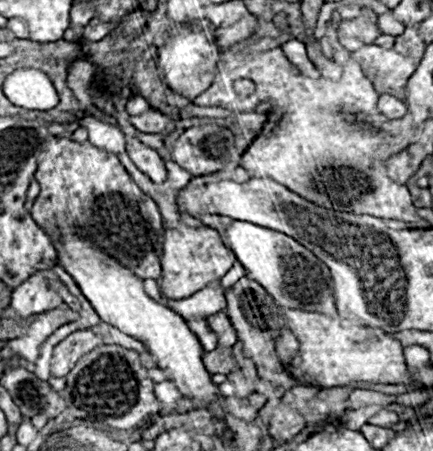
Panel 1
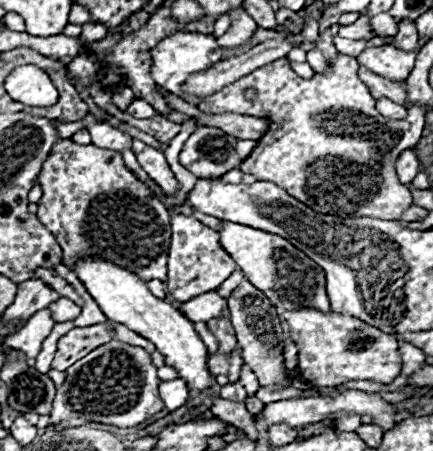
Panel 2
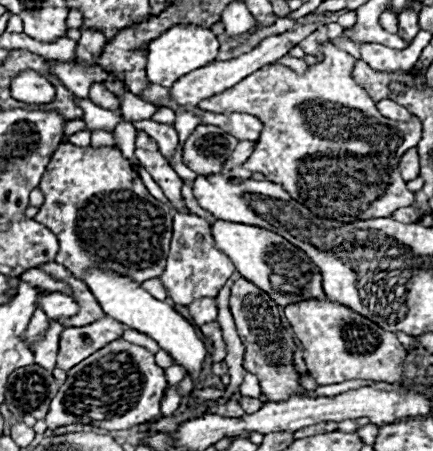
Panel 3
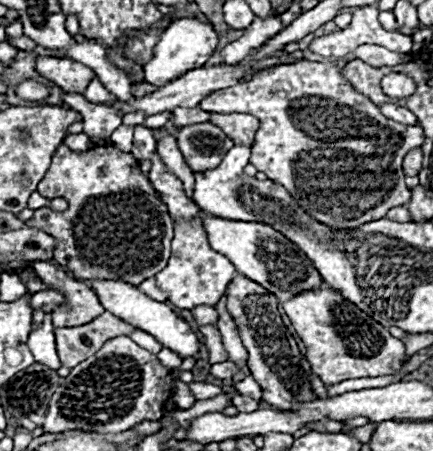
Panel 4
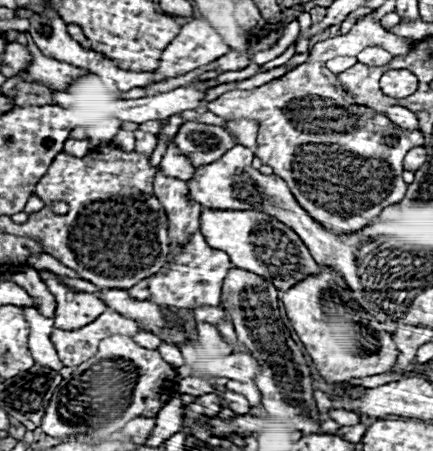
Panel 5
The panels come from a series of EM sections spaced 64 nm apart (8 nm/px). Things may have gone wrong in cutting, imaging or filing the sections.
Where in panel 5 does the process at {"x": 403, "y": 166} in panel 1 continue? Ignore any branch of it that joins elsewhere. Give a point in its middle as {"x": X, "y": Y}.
{"x": 413, "y": 162}

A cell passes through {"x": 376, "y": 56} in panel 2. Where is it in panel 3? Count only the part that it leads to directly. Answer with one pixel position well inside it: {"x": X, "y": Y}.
{"x": 380, "y": 57}

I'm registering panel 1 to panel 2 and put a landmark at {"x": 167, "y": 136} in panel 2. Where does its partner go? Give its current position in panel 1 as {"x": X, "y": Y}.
{"x": 162, "y": 133}

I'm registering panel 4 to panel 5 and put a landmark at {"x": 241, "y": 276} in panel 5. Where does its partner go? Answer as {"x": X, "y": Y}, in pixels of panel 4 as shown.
{"x": 242, "y": 281}

